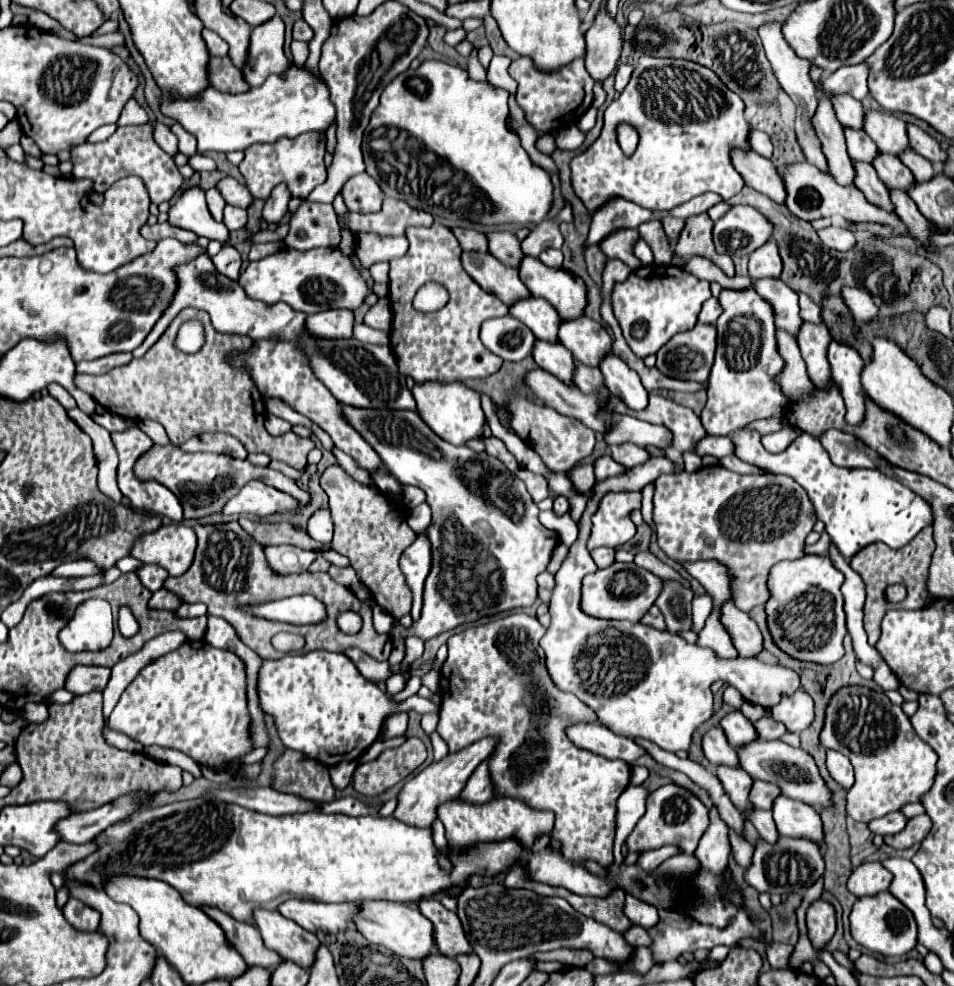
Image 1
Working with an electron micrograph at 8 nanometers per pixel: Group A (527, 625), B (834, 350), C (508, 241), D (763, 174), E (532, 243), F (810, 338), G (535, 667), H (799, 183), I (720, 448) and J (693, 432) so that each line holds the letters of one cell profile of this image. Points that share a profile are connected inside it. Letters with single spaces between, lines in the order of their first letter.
A G
B
C
D
E
F
H
I
J

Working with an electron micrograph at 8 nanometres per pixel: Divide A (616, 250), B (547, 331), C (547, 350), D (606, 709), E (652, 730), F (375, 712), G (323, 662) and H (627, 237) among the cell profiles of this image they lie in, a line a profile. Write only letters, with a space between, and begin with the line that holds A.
A H
B
C
D E
F G

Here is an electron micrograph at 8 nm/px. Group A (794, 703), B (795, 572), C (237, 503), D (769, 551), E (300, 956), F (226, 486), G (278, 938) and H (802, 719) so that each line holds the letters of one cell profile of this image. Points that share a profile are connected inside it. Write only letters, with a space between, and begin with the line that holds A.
A H
B
C
D
E G
F

